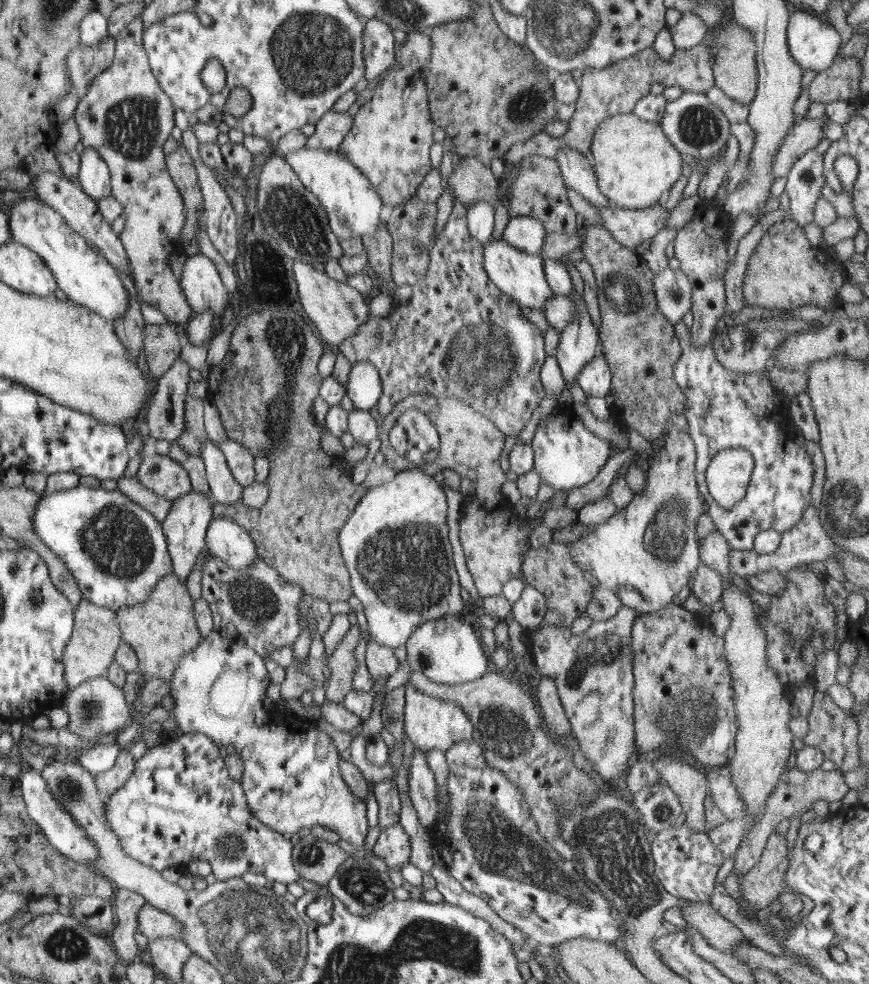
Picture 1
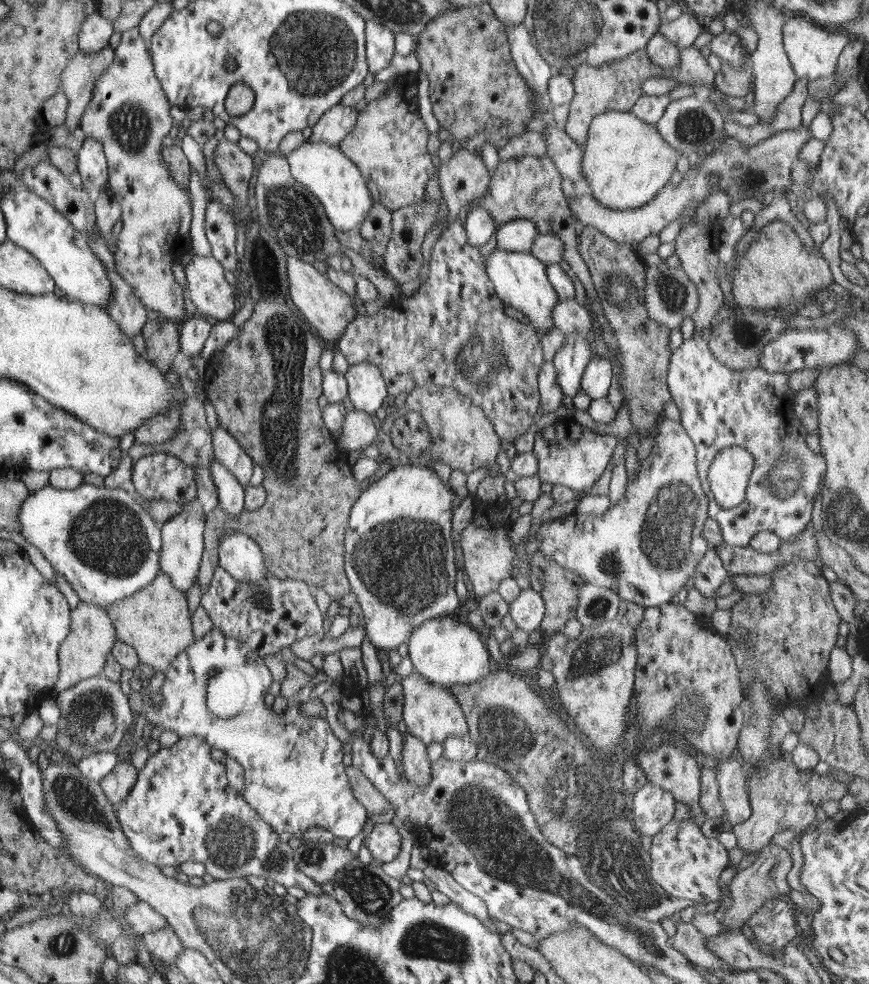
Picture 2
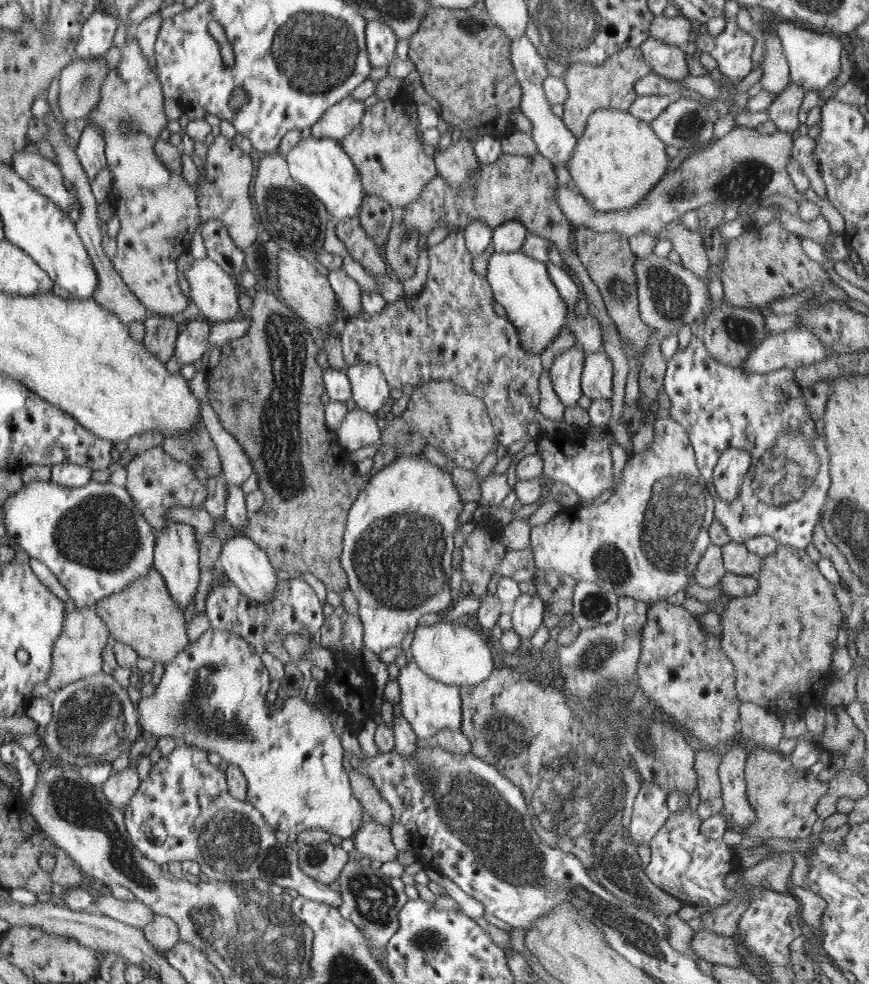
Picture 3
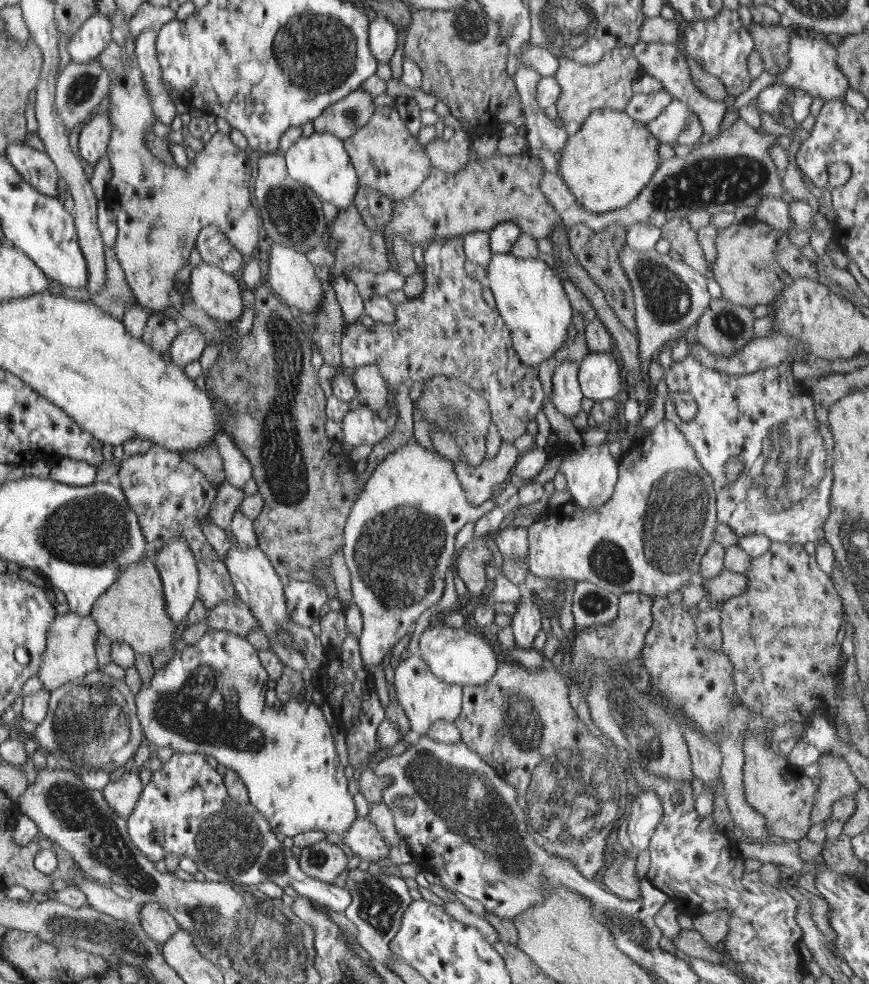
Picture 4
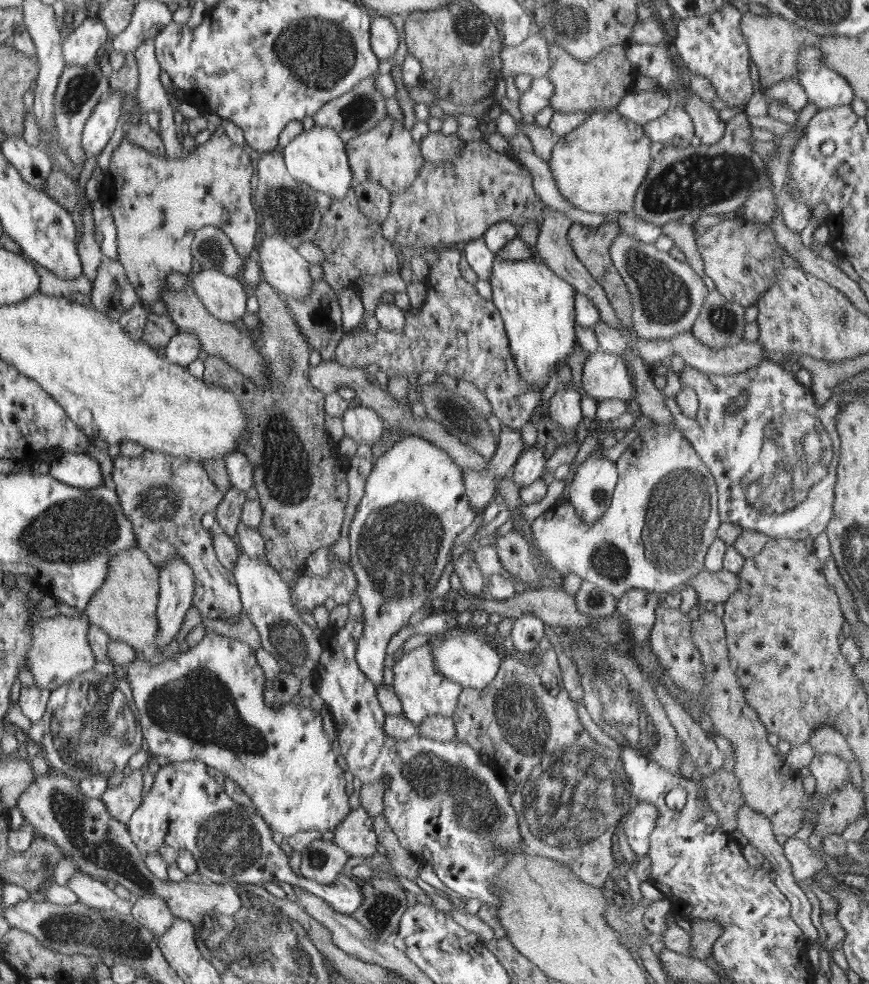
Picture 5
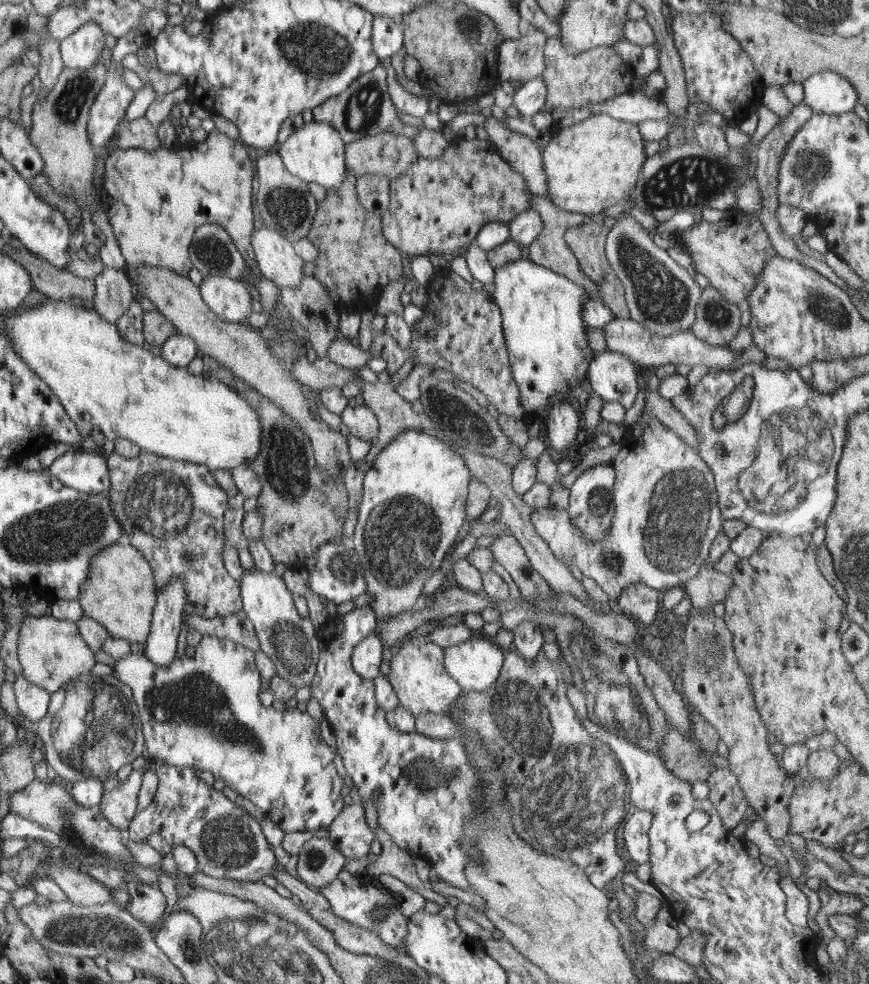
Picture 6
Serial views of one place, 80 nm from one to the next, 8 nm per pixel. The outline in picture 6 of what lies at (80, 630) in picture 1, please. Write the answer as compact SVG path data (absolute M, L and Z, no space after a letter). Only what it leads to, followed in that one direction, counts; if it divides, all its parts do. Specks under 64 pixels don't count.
M26 617L21 623L20 633L18 637L18 654L19 661L22 666L23 676L35 686L41 687L48 692L56 692L62 688L68 680L82 676L82 672L90 672L90 668L94 666L94 654L92 650L86 646L86 642L82 640L83 635L74 622L68 620L60 620L56 622L53 617Z

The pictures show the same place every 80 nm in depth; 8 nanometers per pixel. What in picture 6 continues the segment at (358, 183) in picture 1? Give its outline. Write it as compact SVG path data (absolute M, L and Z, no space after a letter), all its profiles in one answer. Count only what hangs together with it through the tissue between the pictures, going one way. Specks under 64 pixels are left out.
M311 121L303 123L279 149L279 155L287 169L306 182L316 182L326 189L338 188L347 176L346 144L342 136L328 123Z

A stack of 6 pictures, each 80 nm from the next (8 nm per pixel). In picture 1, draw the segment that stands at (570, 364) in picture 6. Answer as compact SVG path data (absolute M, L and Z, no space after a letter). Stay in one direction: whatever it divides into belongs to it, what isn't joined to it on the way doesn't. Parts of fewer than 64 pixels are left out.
M502 237L491 239L483 245L483 266L487 276L504 294L507 294L521 307L543 308L545 302L554 295L544 275L543 258L515 249Z

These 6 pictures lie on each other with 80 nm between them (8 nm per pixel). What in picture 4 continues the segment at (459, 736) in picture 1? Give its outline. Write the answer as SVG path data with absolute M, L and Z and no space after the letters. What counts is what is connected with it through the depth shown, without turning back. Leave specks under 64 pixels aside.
M418 653L410 654L396 667L394 684L397 701L408 717L414 737L425 736L437 720L454 723L460 717L463 706L462 687L438 678Z

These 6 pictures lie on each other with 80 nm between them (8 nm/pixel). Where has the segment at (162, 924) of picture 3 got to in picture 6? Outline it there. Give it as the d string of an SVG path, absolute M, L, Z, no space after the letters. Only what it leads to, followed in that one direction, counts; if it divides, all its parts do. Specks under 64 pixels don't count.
M144 882L125 884L130 902L126 905L129 913L149 927L160 928L161 918L165 916L167 898L158 886Z

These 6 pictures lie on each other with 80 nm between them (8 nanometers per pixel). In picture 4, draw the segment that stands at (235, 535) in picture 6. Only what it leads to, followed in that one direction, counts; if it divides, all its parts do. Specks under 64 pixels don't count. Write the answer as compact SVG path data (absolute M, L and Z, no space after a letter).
M229 483L219 484L218 494L208 514L210 520L216 526L228 531L232 516L240 511L244 498L246 495L243 489L231 486Z

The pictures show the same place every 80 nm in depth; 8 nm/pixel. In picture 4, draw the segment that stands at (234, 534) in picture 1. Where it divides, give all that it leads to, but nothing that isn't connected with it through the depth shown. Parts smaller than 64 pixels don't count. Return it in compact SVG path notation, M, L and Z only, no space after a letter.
M233 541L232 548L223 563L231 573L237 596L258 620L260 630L266 633L274 653L278 655L282 664L298 672L322 669L327 664L324 646L320 646L321 640L318 640L310 629L296 625L289 619L290 615L286 614L286 604L284 604L285 590L282 590L282 582L274 572L274 566L267 554L259 548L248 548Z

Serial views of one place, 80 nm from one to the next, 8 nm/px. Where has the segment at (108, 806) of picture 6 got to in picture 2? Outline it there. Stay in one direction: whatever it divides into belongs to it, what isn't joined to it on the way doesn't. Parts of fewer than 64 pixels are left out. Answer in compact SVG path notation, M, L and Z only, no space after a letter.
M129 759L124 762L117 762L103 779L99 780L99 785L103 787L104 794L112 803L119 804L134 786L138 770Z

